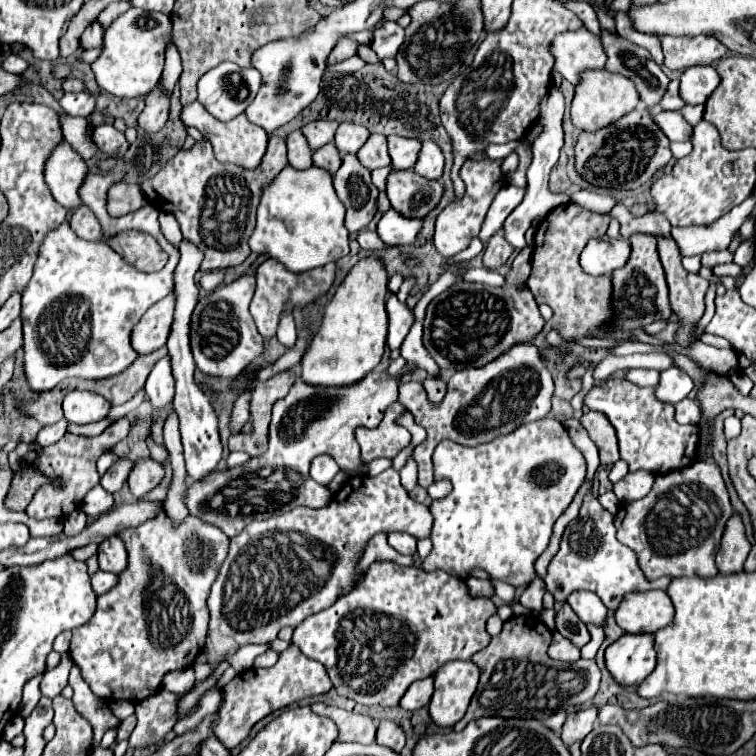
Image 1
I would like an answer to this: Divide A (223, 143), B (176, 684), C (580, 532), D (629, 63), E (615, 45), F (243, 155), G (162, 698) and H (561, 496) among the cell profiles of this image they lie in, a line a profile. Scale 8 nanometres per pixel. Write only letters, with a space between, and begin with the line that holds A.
A F
B
C
D E
G
H

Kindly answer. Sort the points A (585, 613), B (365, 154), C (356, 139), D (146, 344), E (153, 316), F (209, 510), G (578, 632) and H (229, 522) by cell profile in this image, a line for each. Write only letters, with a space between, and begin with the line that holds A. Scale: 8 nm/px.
A
B
C
D E
F H
G

